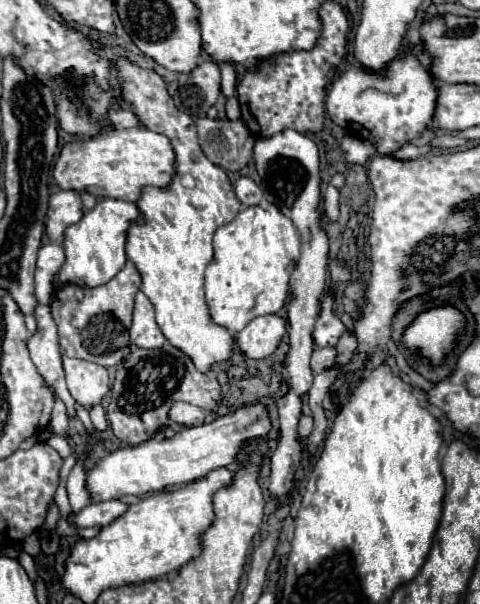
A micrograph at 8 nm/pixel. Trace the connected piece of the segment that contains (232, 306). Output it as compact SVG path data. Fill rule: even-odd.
M272 203L252 205L242 209L234 221L214 233L214 259L206 267L206 303L214 323L226 327L230 333L242 331L254 317L278 313L288 297L288 279L300 259L300 235L294 223L278 211Z

